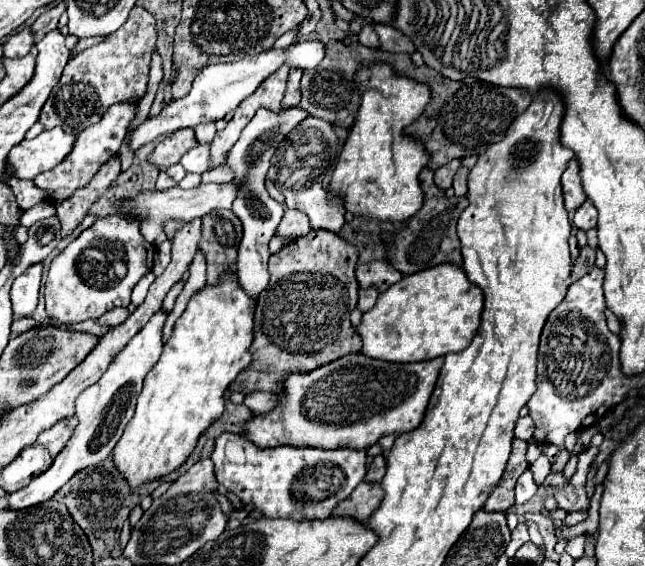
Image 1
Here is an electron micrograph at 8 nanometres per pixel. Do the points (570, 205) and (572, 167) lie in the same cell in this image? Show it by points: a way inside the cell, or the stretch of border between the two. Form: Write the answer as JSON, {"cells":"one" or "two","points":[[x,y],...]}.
{"cells":"one","points":[[576,197]]}

